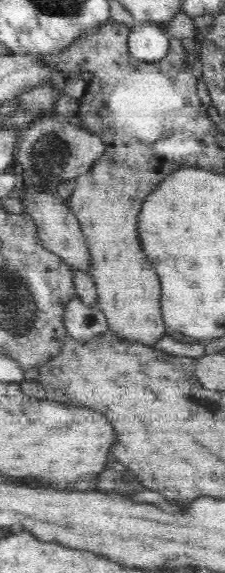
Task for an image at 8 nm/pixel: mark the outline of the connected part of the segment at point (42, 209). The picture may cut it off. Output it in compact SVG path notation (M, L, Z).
M33 190L33 192L21 196L20 200L24 204L24 212L29 212L30 220L37 224L36 231L42 245L59 256L59 259L63 260L63 263L72 270L88 272L91 265L89 265L87 241L84 240L83 231L80 229L74 211L65 202L62 202L59 196L51 196L47 192Z

